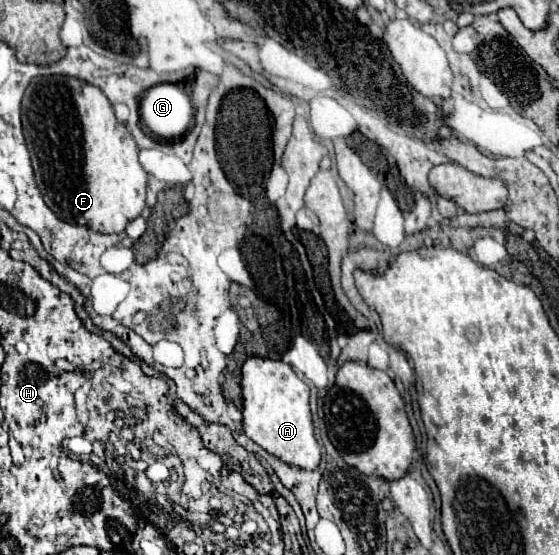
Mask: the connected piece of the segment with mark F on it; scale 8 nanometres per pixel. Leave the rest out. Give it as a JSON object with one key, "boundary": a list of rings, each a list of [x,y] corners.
{"boundary":[[[68,75],[32,79],[22,99],[22,127],[44,201],[60,219],[88,225],[100,233],[122,233],[128,221],[142,213],[146,207],[146,171],[138,161],[136,141],[116,119],[112,103],[96,85]]]}

